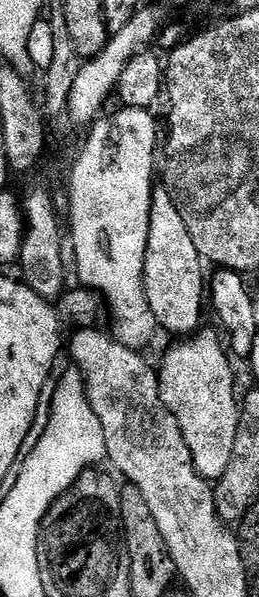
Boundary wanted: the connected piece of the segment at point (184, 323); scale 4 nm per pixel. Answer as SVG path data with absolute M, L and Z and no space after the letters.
M164 185L155 186L144 261L144 289L163 332L178 335L174 337L189 337L203 326L202 298L205 300L208 295L208 279L202 276L202 267L204 261L196 245L192 245L188 225L184 225L184 217L180 217L180 209L174 204L170 191Z

